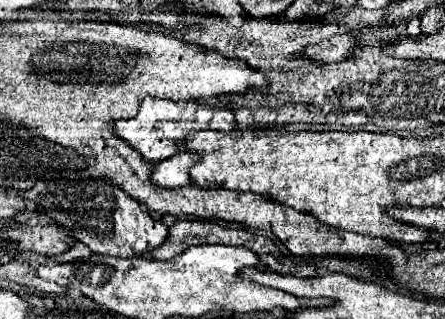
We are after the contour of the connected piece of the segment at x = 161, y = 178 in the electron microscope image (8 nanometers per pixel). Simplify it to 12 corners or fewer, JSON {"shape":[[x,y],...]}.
{"shape":[[180,149],[162,159],[152,181],[176,189],[190,183],[198,153]]}

